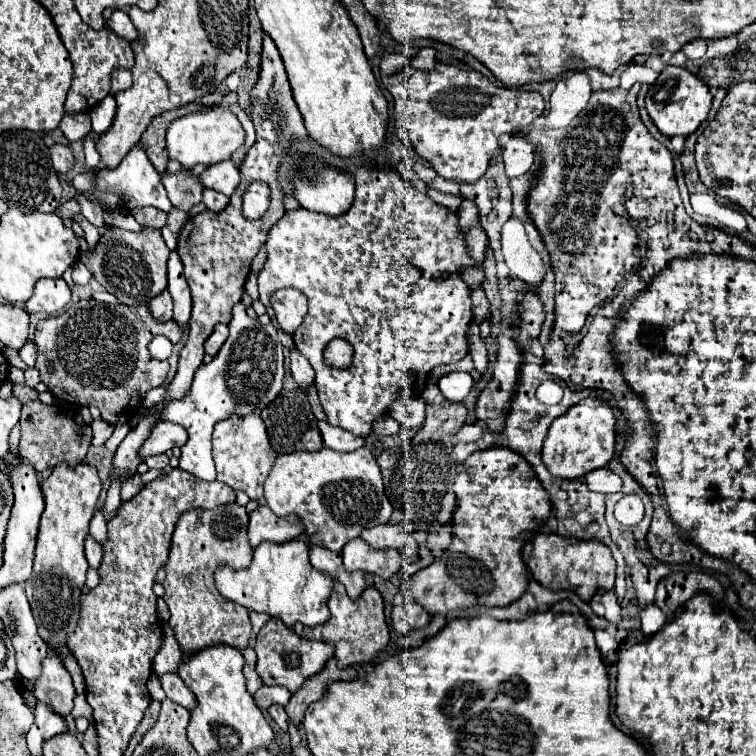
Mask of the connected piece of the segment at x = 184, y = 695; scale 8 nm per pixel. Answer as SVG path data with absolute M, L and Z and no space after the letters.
M167 673L167 675L161 675L159 681L161 681L161 685L163 685L163 689L171 701L183 705L189 711L195 707L195 695L187 689L187 685L183 685L181 677Z

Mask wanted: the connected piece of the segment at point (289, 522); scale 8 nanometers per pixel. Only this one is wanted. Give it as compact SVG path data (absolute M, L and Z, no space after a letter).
M259 505L249 515L247 525L247 537L249 545L257 547L261 541L273 541L273 543L285 543L291 539L297 539L303 533L303 525L299 517L277 517L267 505Z

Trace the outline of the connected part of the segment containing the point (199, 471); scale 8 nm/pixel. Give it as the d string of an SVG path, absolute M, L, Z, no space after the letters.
M243 303L233 307L233 319L229 323L229 337L211 363L203 363L193 379L191 389L179 401L169 401L159 413L159 421L171 421L181 425L189 433L189 441L181 447L179 467L201 479L215 479L215 463L211 457L211 433L213 425L225 417L249 413L261 413L283 389L283 345L277 339L275 327L261 325L245 313Z

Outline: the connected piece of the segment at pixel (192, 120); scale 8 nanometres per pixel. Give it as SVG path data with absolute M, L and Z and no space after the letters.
M219 105L179 117L167 129L169 159L179 161L185 169L193 169L195 165L209 167L219 161L227 161L239 147L243 147L243 143L245 143L245 129L241 127L239 119L229 111L229 107L221 109Z

